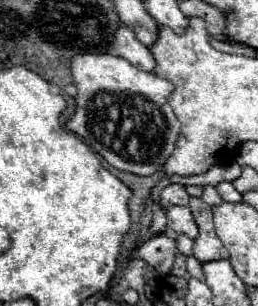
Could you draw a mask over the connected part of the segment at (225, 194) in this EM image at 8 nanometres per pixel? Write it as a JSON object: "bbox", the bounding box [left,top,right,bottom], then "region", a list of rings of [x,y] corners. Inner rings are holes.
{"bbox":[216,183,242,203],"region":[[[218,183],[216,189],[218,189],[220,197],[222,197],[224,201],[228,201],[228,203],[240,203],[240,201],[242,201],[242,195],[234,189],[232,183]]]}

